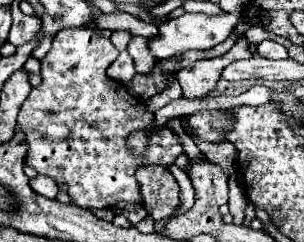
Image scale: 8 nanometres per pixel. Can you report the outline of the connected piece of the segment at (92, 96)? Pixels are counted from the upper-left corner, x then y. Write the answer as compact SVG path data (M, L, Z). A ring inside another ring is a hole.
M66 28L60 30L54 40L50 52L44 56L42 64L42 82L40 86L32 88L30 96L24 100L22 110L18 114L18 128L26 132L26 146L28 156L26 164L38 170L38 174L50 176L58 184L68 186L68 194L72 204L88 210L96 208L112 208L114 202L142 202L140 186L134 178L134 172L142 164L160 164L170 166L174 164L176 156L182 154L182 146L178 136L170 128L162 128L152 132L148 142L148 156L134 158L126 146L126 136L134 130L148 130L154 124L154 114L146 110L144 102L130 96L122 82L112 80L106 74L106 68L118 58L118 50L112 46L108 38L88 28Z

